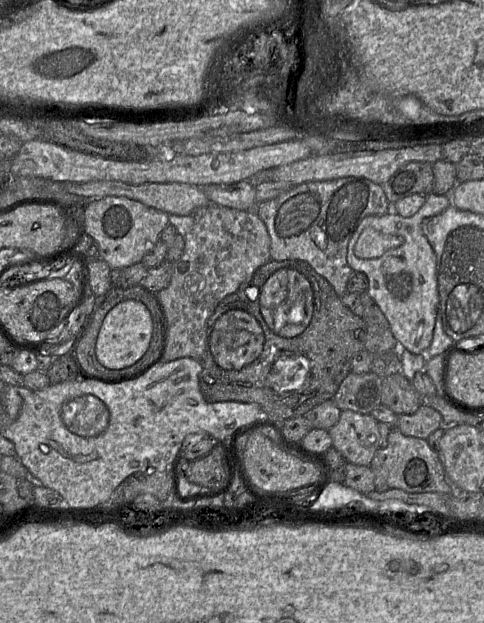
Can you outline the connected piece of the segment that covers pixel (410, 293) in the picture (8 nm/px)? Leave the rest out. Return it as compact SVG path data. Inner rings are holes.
M430 193L426 195L423 206L411 217L403 217L394 211L384 215L368 215L360 221L348 243L348 265L354 272L362 272L366 275L368 279L366 291L385 315L399 348L414 354L426 354L431 344L439 303L437 257L423 234L422 221L427 217L442 213L450 205L449 195ZM367 227L400 236L403 238L403 243L398 248L386 251L378 258L358 258L354 253L354 246L360 233ZM389 257L402 258L403 268L401 272L394 272L390 280L385 280L381 266Z

